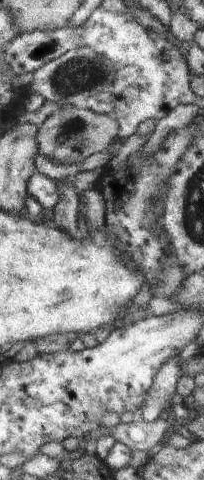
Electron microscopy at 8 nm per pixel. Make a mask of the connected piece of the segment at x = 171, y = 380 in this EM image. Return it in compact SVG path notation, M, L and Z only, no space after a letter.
M180 355L171 357L153 379L151 388L145 397L145 405L141 409L143 422L159 419L162 411L170 406L170 397L176 391L178 379L182 377Z

